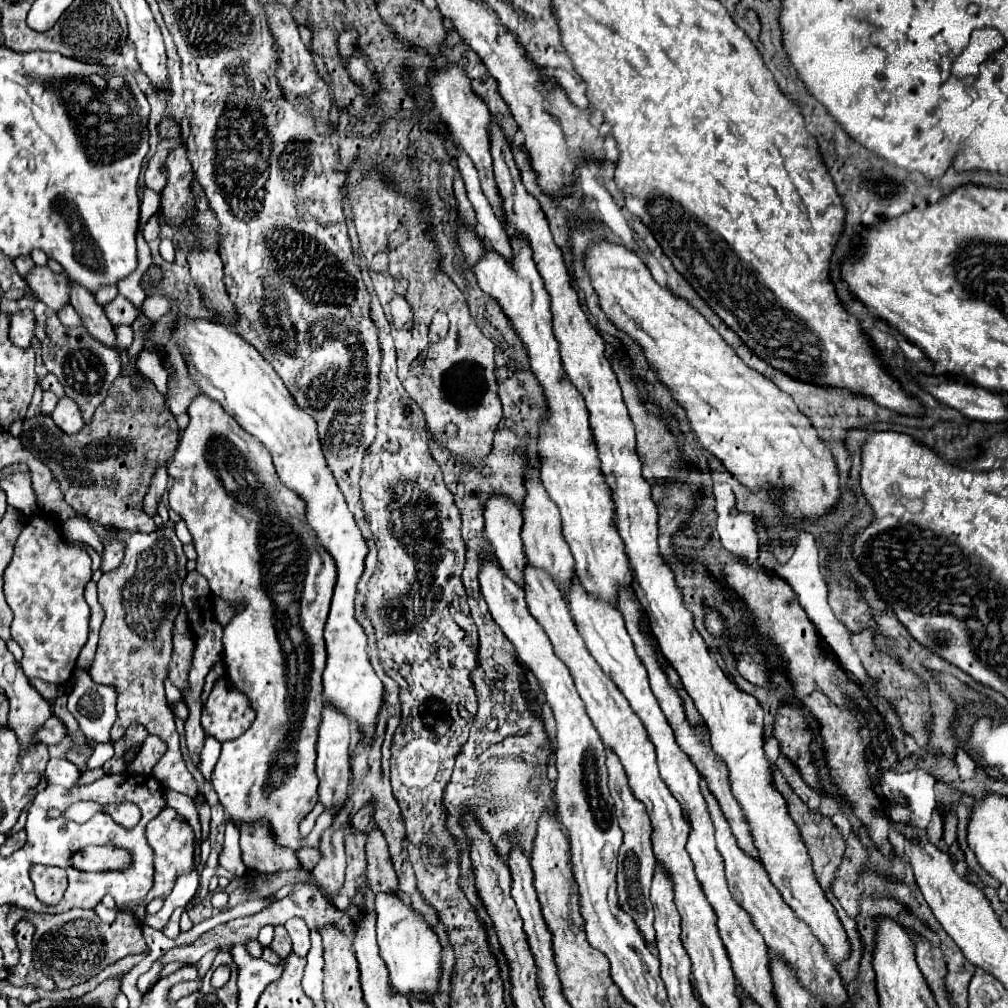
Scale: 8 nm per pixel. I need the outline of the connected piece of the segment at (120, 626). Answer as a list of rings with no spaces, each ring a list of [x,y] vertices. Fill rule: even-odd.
[[[89,520],[91,528],[101,542],[117,540],[125,544],[125,556],[121,564],[105,572],[99,582],[99,604],[105,610],[105,620],[99,634],[99,646],[91,664],[91,676],[99,684],[111,684],[117,692],[117,720],[111,728],[111,740],[123,738],[125,730],[137,722],[147,728],[149,734],[167,742],[167,754],[155,764],[153,776],[167,788],[195,798],[197,782],[185,768],[179,750],[179,734],[175,730],[175,716],[167,706],[165,678],[169,674],[169,662],[173,654],[173,626],[183,608],[183,578],[187,576],[187,556],[183,544],[175,534],[175,528],[157,528],[155,532],[115,530]]]

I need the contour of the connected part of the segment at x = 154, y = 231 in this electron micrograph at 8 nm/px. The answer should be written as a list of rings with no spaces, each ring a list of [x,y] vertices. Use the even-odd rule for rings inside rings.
[[[153,214],[149,218],[149,222],[143,228],[143,236],[145,236],[145,240],[157,240],[159,238],[159,214]]]

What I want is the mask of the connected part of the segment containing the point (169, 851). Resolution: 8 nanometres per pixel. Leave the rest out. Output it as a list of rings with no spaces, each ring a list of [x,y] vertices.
[[[163,808],[159,812],[159,816],[155,816],[149,824],[147,824],[147,830],[145,830],[145,836],[147,836],[147,842],[149,846],[153,848],[155,852],[155,884],[151,888],[151,894],[147,895],[147,898],[144,902],[145,905],[148,905],[155,898],[161,898],[165,900],[173,886],[175,886],[175,880],[177,876],[181,874],[187,874],[195,868],[195,862],[193,862],[193,828],[189,826],[189,822],[179,816],[173,808]]]

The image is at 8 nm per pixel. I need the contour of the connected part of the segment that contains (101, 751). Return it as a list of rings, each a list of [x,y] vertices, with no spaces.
[[[105,742],[105,744],[97,744],[95,752],[93,752],[93,758],[89,760],[87,768],[97,768],[97,766],[103,766],[109,758],[113,756],[113,742]]]

